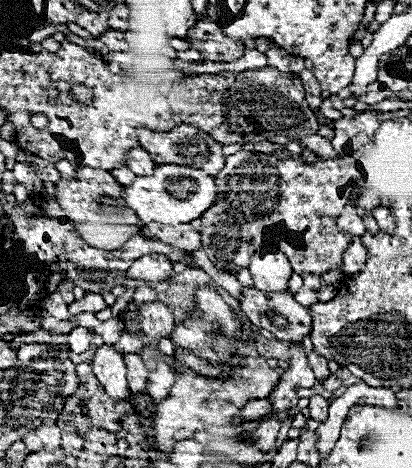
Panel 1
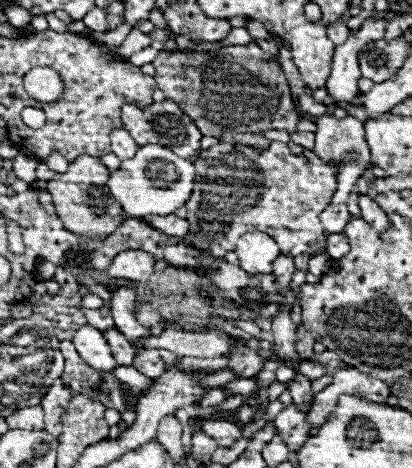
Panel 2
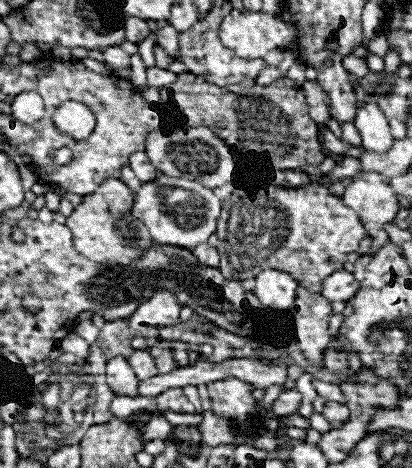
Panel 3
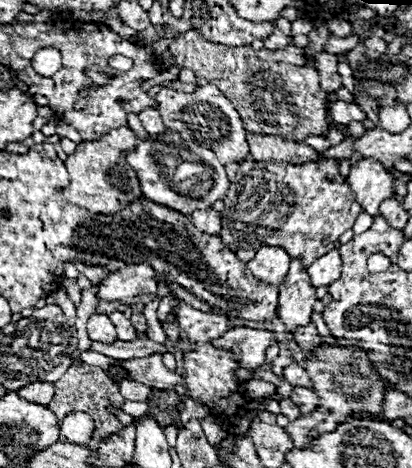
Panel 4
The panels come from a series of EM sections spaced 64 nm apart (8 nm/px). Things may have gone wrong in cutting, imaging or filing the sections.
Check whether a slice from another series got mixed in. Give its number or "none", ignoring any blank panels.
none

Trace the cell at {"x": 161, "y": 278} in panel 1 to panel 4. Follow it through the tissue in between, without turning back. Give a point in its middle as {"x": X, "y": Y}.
{"x": 129, "y": 282}

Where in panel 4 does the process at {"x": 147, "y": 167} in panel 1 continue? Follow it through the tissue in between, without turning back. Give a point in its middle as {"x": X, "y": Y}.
{"x": 153, "y": 124}

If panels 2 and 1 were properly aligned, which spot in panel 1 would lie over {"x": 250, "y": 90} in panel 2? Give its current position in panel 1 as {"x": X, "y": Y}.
{"x": 271, "y": 104}

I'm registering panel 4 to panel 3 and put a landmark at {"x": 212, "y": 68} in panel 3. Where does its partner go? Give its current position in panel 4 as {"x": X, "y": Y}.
{"x": 219, "y": 27}

